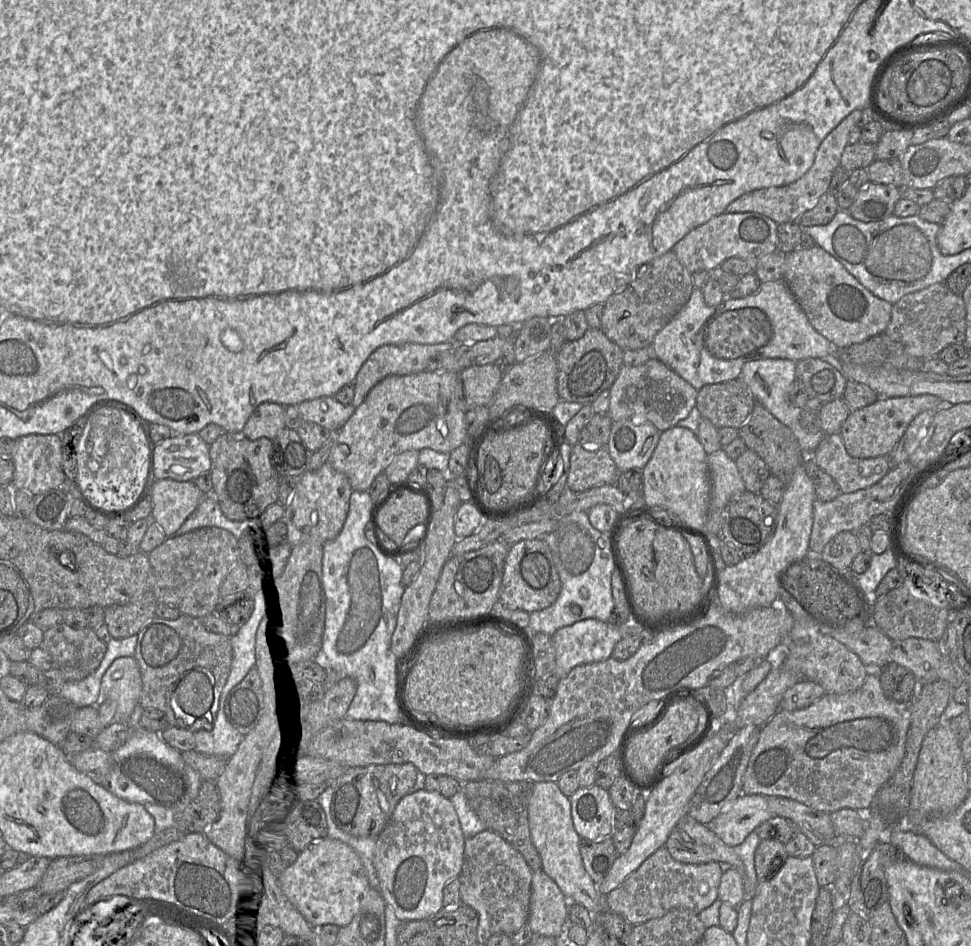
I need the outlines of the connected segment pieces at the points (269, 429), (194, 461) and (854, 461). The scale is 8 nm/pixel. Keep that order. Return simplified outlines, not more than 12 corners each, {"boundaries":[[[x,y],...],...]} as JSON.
{"boundaries":[[[263,402],[241,435],[275,440],[284,428],[285,407]],[[198,434],[152,445],[155,479],[193,481],[211,468]],[[840,434],[826,435],[811,459],[842,493],[872,486],[888,456],[850,456]]]}

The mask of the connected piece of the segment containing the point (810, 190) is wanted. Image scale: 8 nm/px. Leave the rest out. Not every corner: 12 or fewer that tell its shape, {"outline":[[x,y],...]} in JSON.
{"outline":[[852,111],[824,138],[812,166],[784,186],[747,192],[725,212],[757,212],[798,223],[828,192],[849,133]]}

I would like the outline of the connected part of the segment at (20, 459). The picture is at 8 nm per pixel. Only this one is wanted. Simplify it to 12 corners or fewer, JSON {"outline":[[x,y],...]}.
{"outline":[[61,435],[18,438],[11,489],[67,484]]}

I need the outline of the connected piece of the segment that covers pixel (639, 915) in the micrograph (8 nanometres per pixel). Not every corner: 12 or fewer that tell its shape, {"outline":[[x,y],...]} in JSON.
{"outline":[[665,846],[604,896],[632,925],[718,899],[720,863]]}

